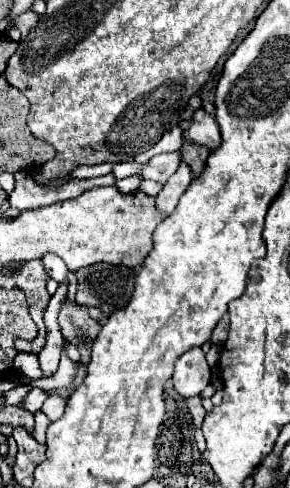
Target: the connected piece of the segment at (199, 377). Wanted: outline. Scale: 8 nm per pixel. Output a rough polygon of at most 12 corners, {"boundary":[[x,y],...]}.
{"boundary":[[201,348],[175,362],[173,386],[183,398],[199,396],[211,370]]}

